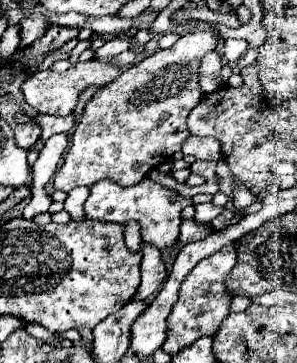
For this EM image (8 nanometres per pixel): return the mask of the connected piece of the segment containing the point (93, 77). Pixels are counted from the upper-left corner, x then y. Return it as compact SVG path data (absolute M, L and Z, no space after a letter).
M93 59L89 63L77 63L73 67L69 67L65 73L55 73L51 69L43 69L35 75L31 75L23 85L23 95L25 101L35 107L39 113L47 113L47 115L69 115L75 105L77 105L77 97L79 93L87 87L87 85L107 85L111 83L115 77L119 77L123 69L117 69L111 63L101 63L99 59Z

